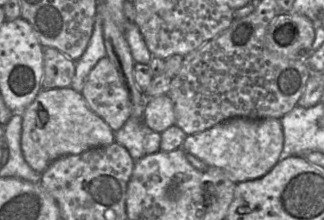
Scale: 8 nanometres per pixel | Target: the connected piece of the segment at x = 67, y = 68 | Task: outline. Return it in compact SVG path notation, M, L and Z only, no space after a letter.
M44 47L42 88L70 87L75 76L75 61L53 47Z

